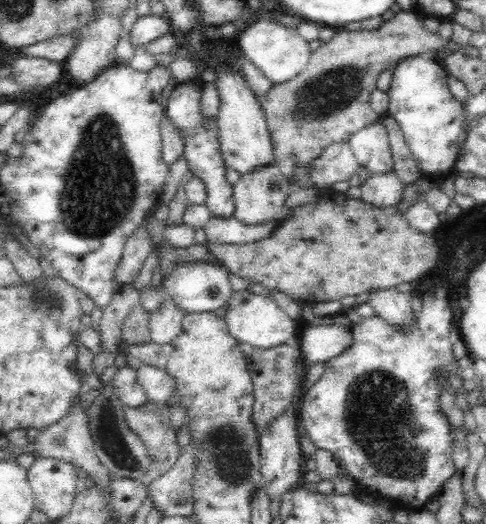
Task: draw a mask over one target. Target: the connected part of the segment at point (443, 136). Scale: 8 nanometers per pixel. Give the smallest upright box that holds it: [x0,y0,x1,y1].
[386,55,463,179]

